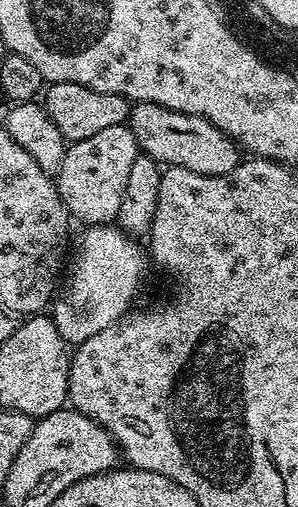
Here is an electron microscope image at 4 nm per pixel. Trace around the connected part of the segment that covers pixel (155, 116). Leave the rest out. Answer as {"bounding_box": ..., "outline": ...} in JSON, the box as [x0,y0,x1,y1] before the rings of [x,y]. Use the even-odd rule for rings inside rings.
{"bounding_box":[128,101,240,175],"outline":[[[136,101],[131,104],[128,124],[139,150],[163,167],[175,165],[200,175],[228,175],[228,171],[240,164],[237,143],[200,115],[172,111],[160,107],[160,103]]]}

